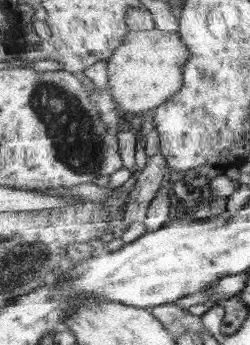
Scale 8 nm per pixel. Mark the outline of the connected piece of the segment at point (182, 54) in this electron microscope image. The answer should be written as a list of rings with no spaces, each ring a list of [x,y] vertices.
[[[162,29],[130,32],[127,40],[108,61],[108,80],[113,96],[128,116],[141,116],[167,104],[186,83],[185,67],[192,58],[180,31]]]

